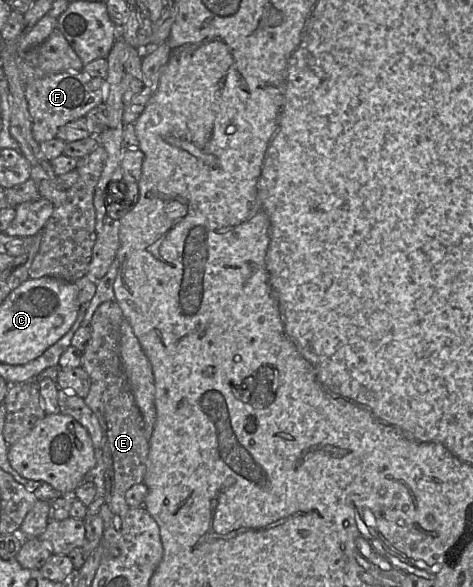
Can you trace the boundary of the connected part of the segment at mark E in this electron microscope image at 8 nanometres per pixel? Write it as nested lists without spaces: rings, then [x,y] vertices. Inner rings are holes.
[[[107,301],[100,304],[93,313],[90,324],[90,339],[82,351],[81,365],[90,379],[90,388],[83,399],[85,404],[95,414],[102,430],[102,459],[104,462],[104,501],[100,506],[99,516],[103,523],[103,533],[101,538],[102,552],[112,557],[119,555],[119,550],[115,544],[114,535],[120,530],[122,520],[128,512],[129,506],[125,502],[125,493],[133,485],[143,482],[145,474],[145,464],[149,452],[149,439],[144,431],[142,415],[136,406],[134,397],[129,388],[120,359],[120,325],[123,320],[122,311],[117,302]]]

